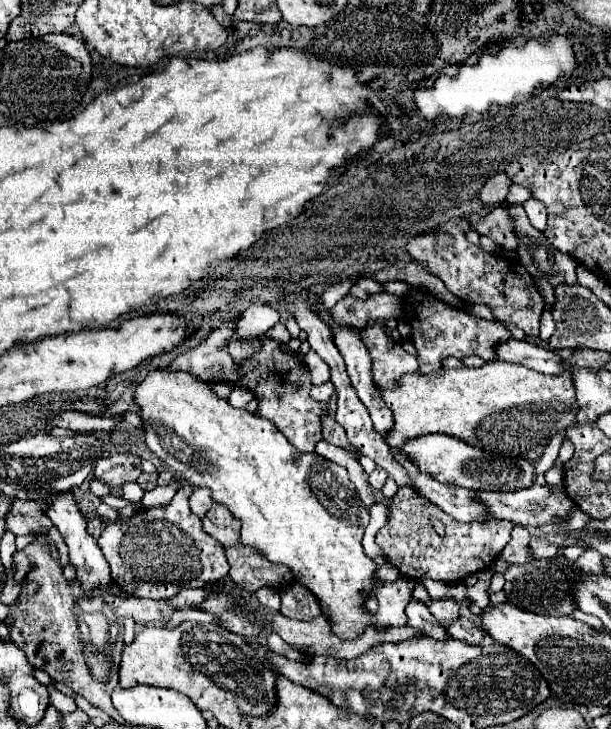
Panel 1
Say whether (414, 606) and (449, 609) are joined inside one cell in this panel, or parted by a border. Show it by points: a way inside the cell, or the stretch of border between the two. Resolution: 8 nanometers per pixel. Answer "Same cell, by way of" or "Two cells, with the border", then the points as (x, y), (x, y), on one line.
Two cells, with the border (428, 606), (431, 615), (433, 615), (433, 617), (435, 617), (435, 619), (442, 626), (446, 626)

